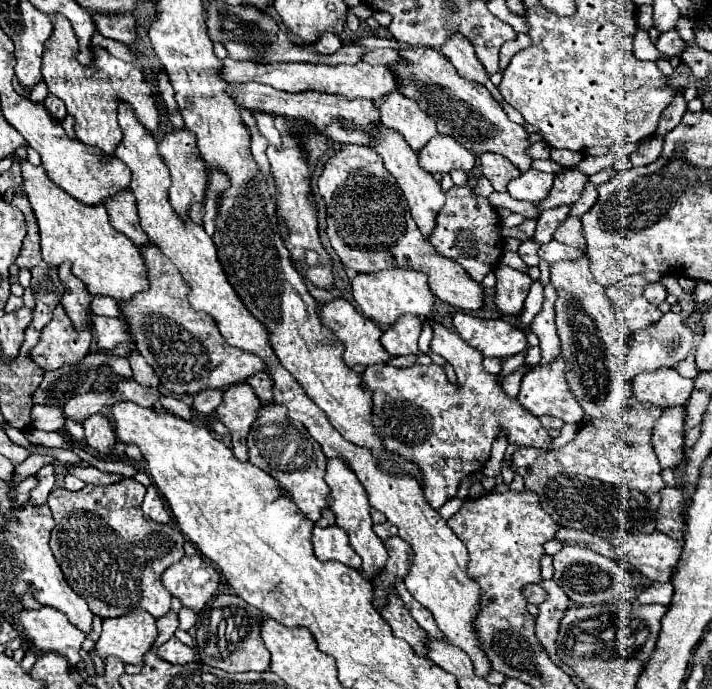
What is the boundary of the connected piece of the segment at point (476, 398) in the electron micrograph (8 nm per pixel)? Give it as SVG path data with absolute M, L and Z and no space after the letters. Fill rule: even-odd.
M433 324L433 340L429 348L443 356L445 362L453 364L457 374L457 384L451 384L443 372L443 368L427 368L427 366L411 366L397 368L391 364L375 364L369 366L367 372L367 388L373 392L373 426L379 430L385 448L397 454L407 456L415 462L423 474L423 492L427 504L439 510L447 500L457 496L461 480L479 472L491 456L493 442L503 434L509 444L537 448L541 452L551 450L553 438L547 434L537 416L529 414L517 398L509 398L503 388L497 384L497 378L483 368L483 354L469 346L457 332L445 328L443 324Z

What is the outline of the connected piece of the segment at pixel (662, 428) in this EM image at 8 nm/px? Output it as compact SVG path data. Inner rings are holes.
M667 408L653 428L653 448L661 468L677 468L685 458L685 408Z

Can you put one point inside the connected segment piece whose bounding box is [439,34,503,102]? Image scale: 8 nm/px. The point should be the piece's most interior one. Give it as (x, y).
(459, 51)

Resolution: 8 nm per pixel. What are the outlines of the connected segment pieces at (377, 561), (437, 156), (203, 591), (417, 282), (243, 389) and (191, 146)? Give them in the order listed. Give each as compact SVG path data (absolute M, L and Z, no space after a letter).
M327 458L327 474L325 474L325 482L327 486L331 488L331 494L329 494L329 508L331 512L335 514L335 522L349 534L349 542L353 544L355 552L361 556L363 560L363 568L361 568L361 574L367 576L369 580L375 578L381 568L385 566L387 562L387 550L385 550L385 544L381 538L375 536L373 532L373 522L371 522L371 516L369 516L369 502L367 502L367 494L361 486L361 482L357 480L355 472L345 466L345 462L341 458Z
M433 136L427 146L419 152L419 164L423 170L435 174L435 172L451 172L451 170L463 170L465 174L471 172L475 166L477 154L469 152L463 144L457 144L453 136Z
M201 554L185 556L163 572L163 586L177 596L183 606L199 612L217 592L219 574Z
M389 268L389 270L379 270L373 274L371 272L355 274L355 278L351 280L351 290L361 312L379 326L395 324L401 314L427 316L437 300L427 284L427 276L417 270L407 270L407 268Z
M237 384L223 392L223 402L217 406L217 418L229 428L233 454L237 460L247 460L247 446L245 438L251 424L257 420L257 410L261 402L257 400L253 388L249 384Z
M187 128L173 130L163 136L159 142L159 154L169 168L171 174L171 186L169 186L169 202L177 210L177 214L183 220L189 220L189 208L193 204L201 204L205 200L205 190L207 190L207 174L205 174L205 164L197 158L197 148L195 148L195 136Z

